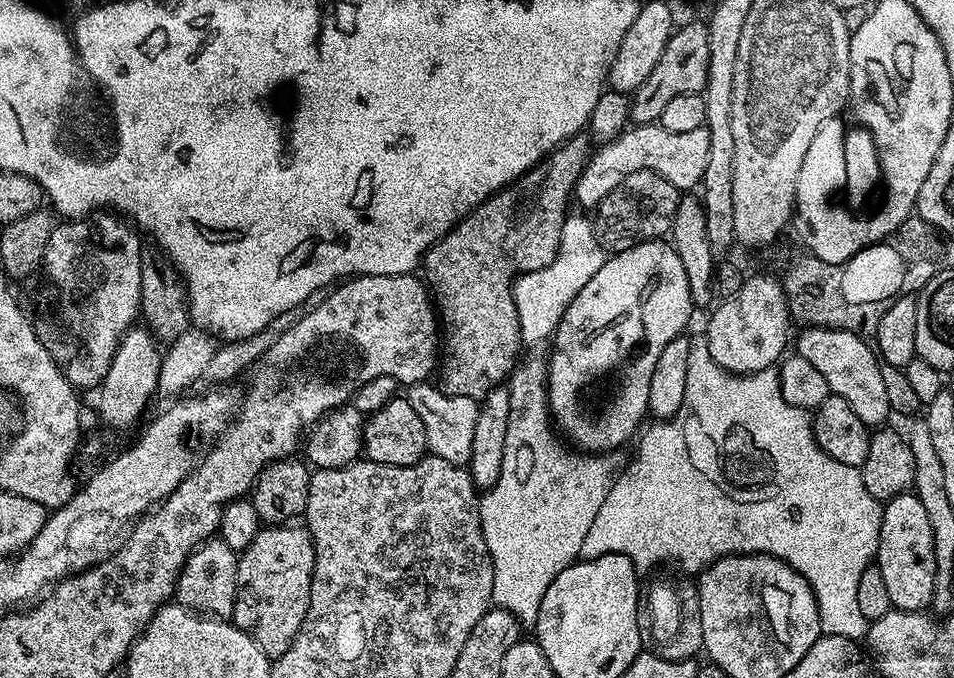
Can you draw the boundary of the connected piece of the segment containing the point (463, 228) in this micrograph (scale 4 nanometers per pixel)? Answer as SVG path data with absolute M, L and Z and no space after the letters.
M584 134L564 140L532 169L522 173L501 192L495 192L468 213L452 231L428 247L422 261L422 272L442 325L442 363L438 368L438 384L449 396L484 397L491 388L499 388L509 379L512 369L521 359L522 339L513 285L525 272L542 270L554 262L559 252L563 222L570 212L568 200L570 204L570 197L575 193L578 178L590 156L588 144L589 137Z

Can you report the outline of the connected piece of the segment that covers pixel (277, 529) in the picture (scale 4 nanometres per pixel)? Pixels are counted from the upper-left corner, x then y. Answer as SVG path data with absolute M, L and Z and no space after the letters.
M299 523L274 524L261 527L260 533L239 553L236 561L236 601L232 607L231 619L244 632L250 632L252 637L262 646L269 658L286 654L300 632L302 622L308 613L310 602L310 586L314 574L314 542L312 533Z

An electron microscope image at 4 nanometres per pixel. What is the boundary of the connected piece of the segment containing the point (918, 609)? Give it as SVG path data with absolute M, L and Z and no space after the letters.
M911 491L903 492L883 505L880 541L874 564L882 570L895 611L920 614L931 605L936 581L934 534L930 534L930 518L926 509Z

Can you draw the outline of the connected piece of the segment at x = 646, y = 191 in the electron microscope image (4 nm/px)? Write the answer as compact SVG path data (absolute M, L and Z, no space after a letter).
M648 168L632 172L616 189L608 192L604 201L595 209L595 229L602 248L609 253L621 252L643 240L667 237L681 195L681 189L657 172L651 172Z

